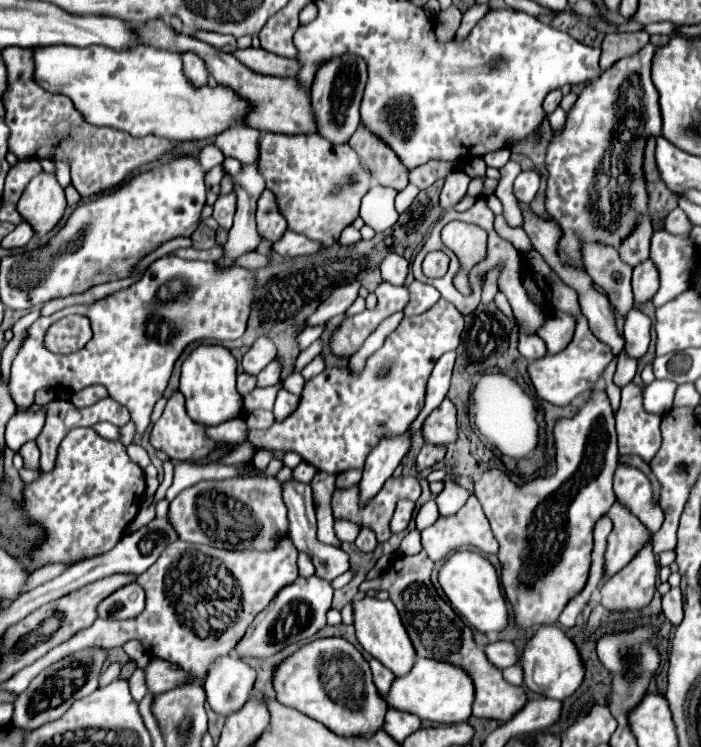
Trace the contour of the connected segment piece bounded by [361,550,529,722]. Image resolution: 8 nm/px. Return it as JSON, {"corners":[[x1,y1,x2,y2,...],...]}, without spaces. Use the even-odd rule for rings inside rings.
{"corners":[[421,550,415,556,397,556,383,574,379,574,373,580,363,582,361,590,373,588,377,592,383,590,389,594,389,600,397,606,419,658,435,658,435,660,451,662,451,664,465,668,471,674,471,678,475,682,475,692,477,692,475,702,473,702,475,718,507,722,527,706,527,702,529,702,527,692,523,686,509,684,503,678,501,670,493,668,493,664,489,664,485,650,475,644,471,628,465,622,461,622,461,618,455,612,451,612,449,604,437,594,437,590,431,582,433,566,435,564,433,564,433,560,429,560,429,556,425,556,425,550]]}

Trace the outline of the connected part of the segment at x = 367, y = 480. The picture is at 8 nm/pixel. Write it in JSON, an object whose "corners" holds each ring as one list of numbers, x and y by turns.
{"corners":[[405,432,403,436,397,438,383,438,377,448,367,456,365,468,363,468,363,478,359,482,359,492,361,492,361,504,367,504,377,492,383,488,385,480,391,478,393,470,399,466,401,458,407,454,411,446,411,436]]}

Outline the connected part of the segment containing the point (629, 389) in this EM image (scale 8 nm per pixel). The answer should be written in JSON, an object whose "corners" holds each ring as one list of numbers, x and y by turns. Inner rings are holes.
{"corners":[[627,384,621,388,621,404,615,414,617,418,617,436,619,436,619,454,621,456,639,456,649,464,661,448,659,422,661,416,649,414,643,410,643,388]]}

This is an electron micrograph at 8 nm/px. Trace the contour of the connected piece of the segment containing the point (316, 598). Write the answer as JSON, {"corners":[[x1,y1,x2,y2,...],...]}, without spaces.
{"corners":[[299,576,293,584,281,588,281,592,277,592,277,596,269,602,269,606,255,616,245,636,237,642,237,648,235,648,237,656,269,658,281,652,283,648,287,648,289,644,315,636,327,624,325,614,331,608,331,598,333,598,333,590,327,580,321,580,317,576,309,576,309,578]]}

